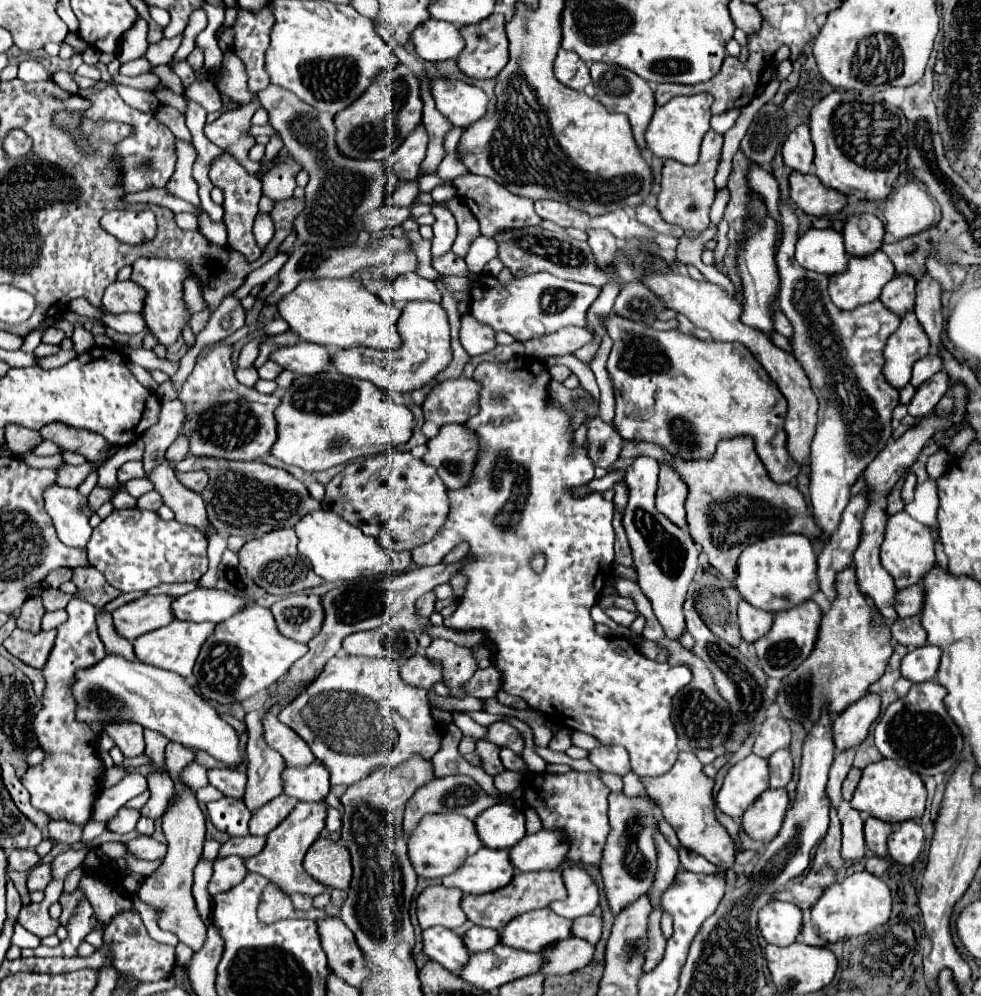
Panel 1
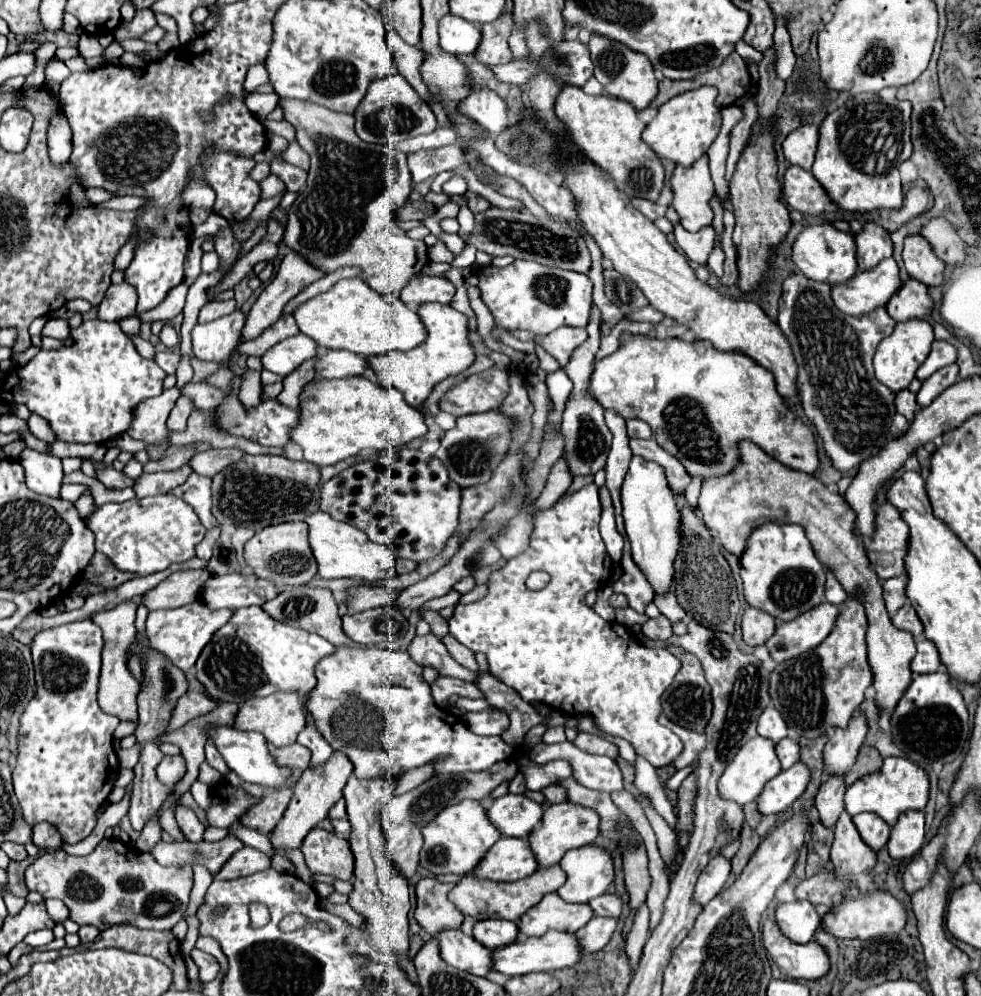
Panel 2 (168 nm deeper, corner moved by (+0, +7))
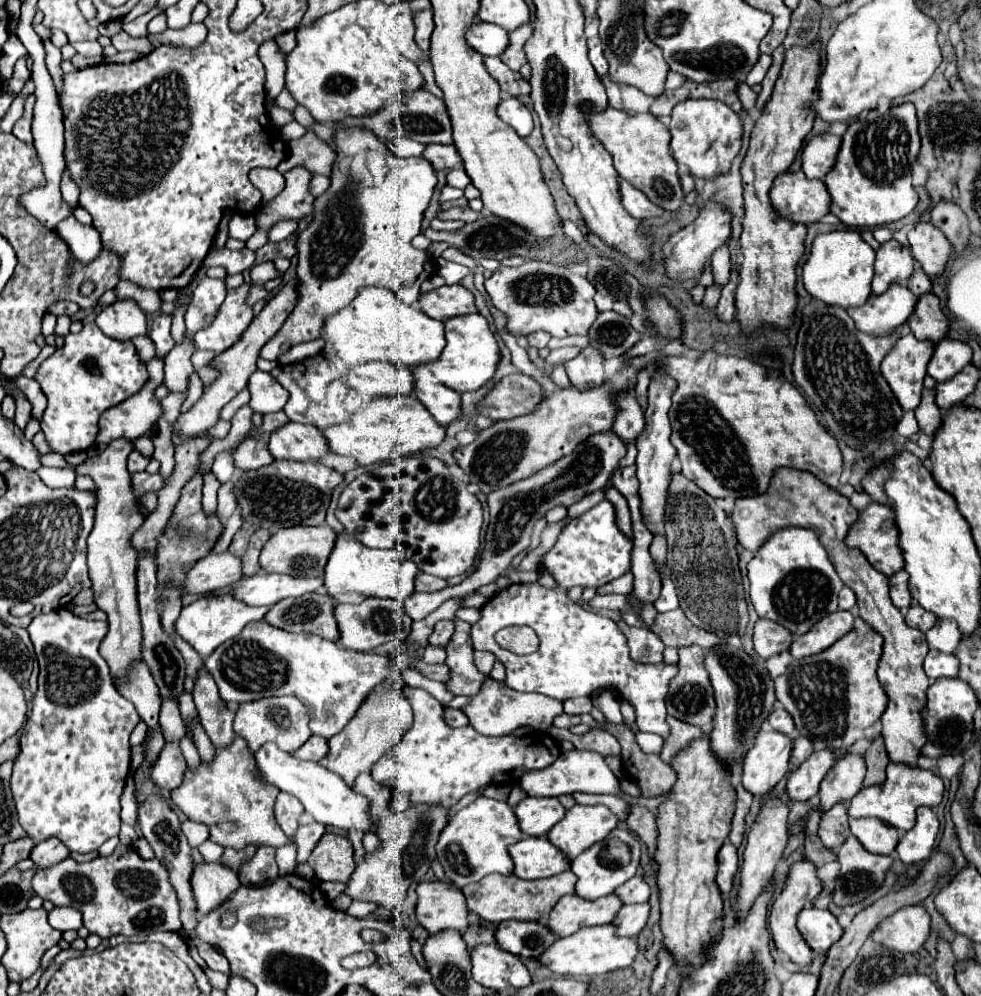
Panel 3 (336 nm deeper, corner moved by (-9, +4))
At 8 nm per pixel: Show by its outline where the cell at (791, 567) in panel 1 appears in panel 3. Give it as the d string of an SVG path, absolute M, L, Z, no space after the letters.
M783 527L763 541L749 561L749 583L757 615L783 625L793 637L807 633L821 617L837 611L837 595L843 587L817 535L803 527Z

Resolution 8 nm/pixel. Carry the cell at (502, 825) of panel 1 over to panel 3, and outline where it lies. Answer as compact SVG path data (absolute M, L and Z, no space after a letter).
M525 797L519 801L519 805L513 809L519 829L529 837L541 837L547 835L549 829L561 821L565 815L563 805L557 799L537 799L537 797Z

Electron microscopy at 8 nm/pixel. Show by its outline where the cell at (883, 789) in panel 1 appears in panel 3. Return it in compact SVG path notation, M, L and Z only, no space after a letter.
M891 763L887 767L887 781L881 783L881 785L873 785L870 787L863 787L849 803L849 817L879 817L881 821L885 821L887 825L893 825L897 827L901 833L909 831L913 825L915 825L915 809L925 805L925 807L937 807L943 799L943 781L927 771L927 769L921 769L921 767L911 767L907 763Z

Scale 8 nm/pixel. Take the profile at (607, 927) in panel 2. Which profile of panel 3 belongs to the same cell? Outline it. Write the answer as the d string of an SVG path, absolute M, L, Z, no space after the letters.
M623 905L613 919L617 937L637 937L649 917L649 905Z

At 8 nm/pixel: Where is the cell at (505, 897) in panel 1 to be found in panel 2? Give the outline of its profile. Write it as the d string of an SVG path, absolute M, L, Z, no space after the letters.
M560 866L550 868L538 868L532 876L516 880L516 882L492 882L486 878L476 876L462 876L460 882L450 890L450 900L454 906L476 920L488 920L488 918L504 918L516 922L522 914L526 914L532 906L536 906L546 894L556 892L566 882L566 874Z

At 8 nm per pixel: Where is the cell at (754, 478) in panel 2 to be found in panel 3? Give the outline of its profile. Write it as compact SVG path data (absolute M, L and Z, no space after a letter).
M781 467L773 473L769 489L763 495L735 499L731 519L737 531L737 541L749 551L757 551L759 545L781 527L795 525L795 527L805 527L817 533L819 541L829 553L829 561L835 565L837 575L849 589L855 591L861 619L885 639L877 675L889 699L881 715L883 739L885 739L889 757L891 761L905 761L909 765L917 765L919 747L925 743L925 733L921 725L921 709L925 707L925 691L929 687L929 679L923 671L923 659L929 647L927 647L925 635L917 629L907 627L899 609L891 603L889 579L883 573L879 573L859 549L849 547L845 543L849 529L859 519L859 511L849 503L847 497L827 487L813 473Z

